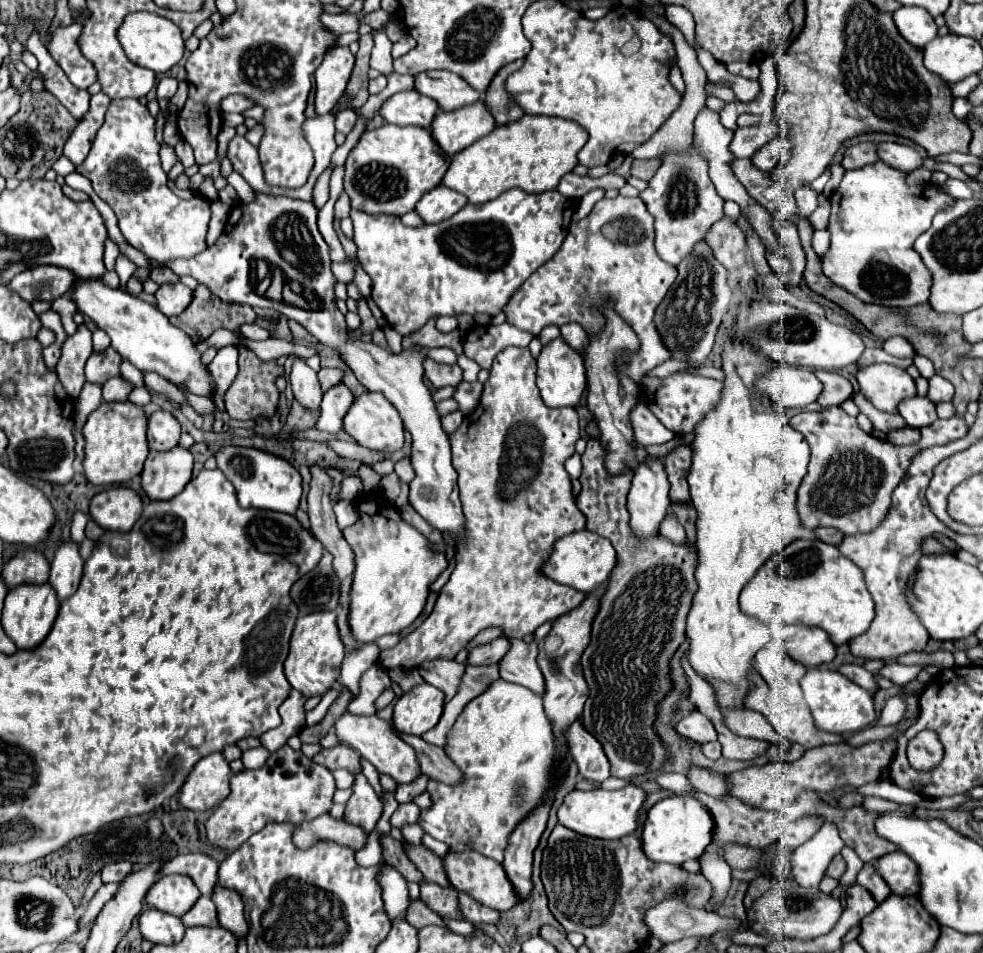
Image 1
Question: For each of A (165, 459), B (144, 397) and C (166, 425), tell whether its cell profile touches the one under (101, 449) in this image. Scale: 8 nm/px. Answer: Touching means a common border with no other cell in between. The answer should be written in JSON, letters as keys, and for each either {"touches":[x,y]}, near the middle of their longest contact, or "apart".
{"A":{"touches":[144,462]},"B":{"touches":[134,403]},"C":{"touches":[146,433]}}

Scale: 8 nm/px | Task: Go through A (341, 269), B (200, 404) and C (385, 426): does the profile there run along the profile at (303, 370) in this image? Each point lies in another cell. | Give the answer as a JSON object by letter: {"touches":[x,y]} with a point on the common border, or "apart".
{"A":"apart","B":"apart","C":"apart"}

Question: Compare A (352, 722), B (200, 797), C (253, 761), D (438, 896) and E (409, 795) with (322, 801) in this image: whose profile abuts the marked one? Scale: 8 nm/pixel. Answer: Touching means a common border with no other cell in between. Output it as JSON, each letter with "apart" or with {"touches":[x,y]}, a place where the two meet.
{"A":"apart","B":{"touches":[225,797]},"C":{"touches":[259,767]},"D":"apart","E":"apart"}

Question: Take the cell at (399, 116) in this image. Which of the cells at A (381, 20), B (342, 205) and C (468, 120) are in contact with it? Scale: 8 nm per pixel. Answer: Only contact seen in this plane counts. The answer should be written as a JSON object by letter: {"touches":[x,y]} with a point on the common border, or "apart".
{"A":"apart","B":"apart","C":{"touches":[433,118]}}

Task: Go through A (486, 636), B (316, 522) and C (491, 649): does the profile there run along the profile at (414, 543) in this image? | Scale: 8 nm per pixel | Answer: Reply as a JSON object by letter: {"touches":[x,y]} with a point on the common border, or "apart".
{"A":"apart","B":{"touches":[350,586]},"C":"apart"}

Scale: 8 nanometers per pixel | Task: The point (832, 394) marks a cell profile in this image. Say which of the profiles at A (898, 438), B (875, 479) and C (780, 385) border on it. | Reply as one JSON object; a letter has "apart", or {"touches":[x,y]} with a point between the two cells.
{"A":"apart","B":{"touches":[831,406]},"C":{"touches":[820,381]}}

